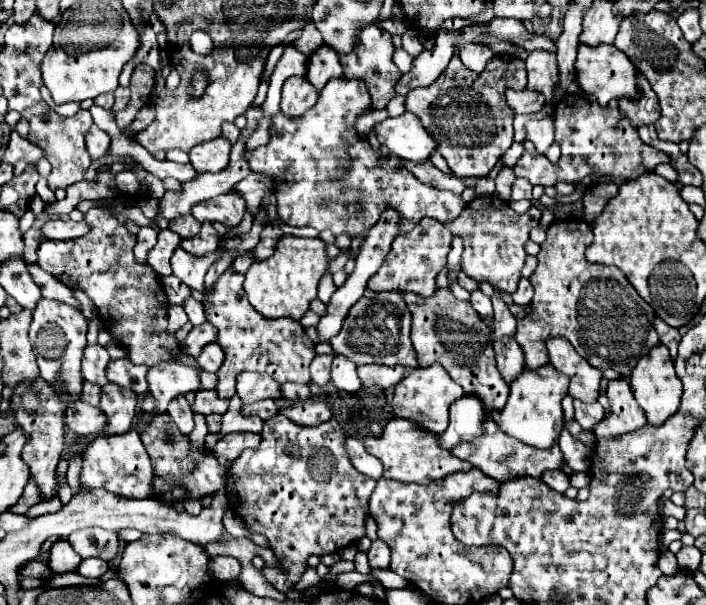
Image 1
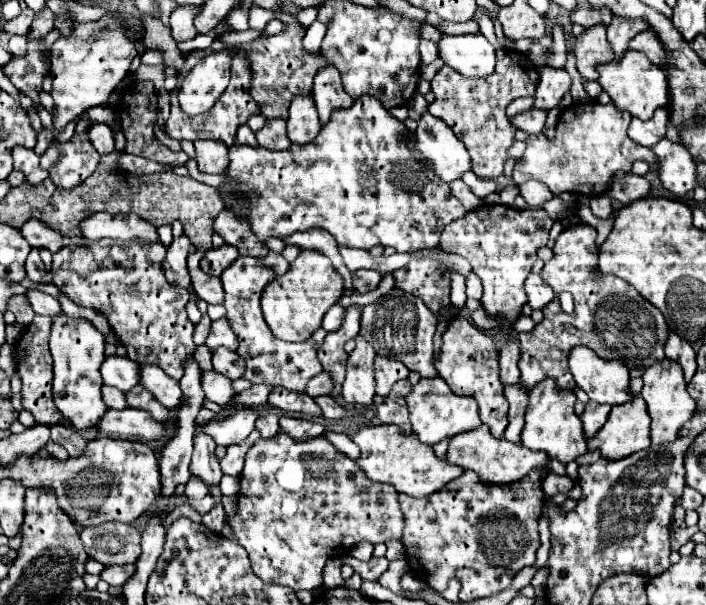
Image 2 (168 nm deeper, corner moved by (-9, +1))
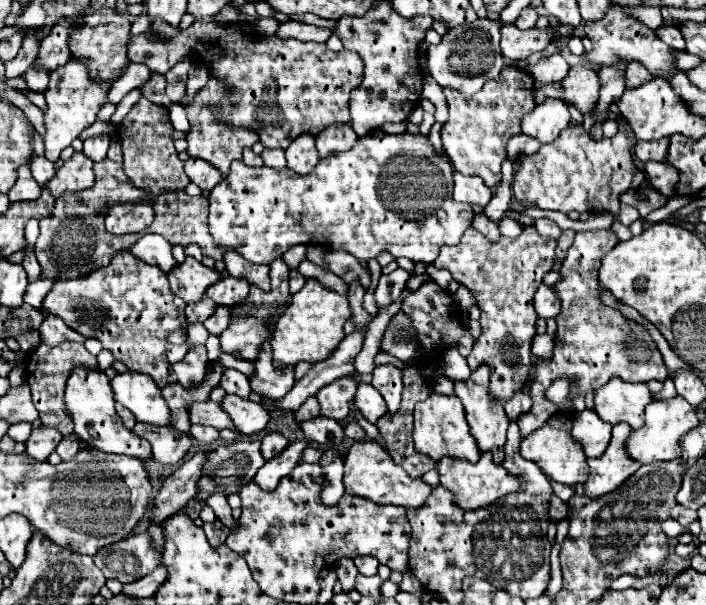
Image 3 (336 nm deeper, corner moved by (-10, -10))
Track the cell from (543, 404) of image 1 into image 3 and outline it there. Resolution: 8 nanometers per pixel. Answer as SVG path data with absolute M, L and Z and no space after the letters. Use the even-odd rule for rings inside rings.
M560 411L544 423L544 427L536 429L532 435L522 439L522 457L534 461L552 481L566 483L566 485L576 485L576 483L586 483L588 479L588 461L584 455L584 449L572 439L572 419L574 415L568 411Z

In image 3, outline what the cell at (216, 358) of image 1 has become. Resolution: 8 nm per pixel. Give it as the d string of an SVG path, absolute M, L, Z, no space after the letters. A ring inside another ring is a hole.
M224 369L224 375L220 379L220 387L226 391L226 393L234 393L238 397L244 397L248 399L250 395L250 381L244 373L236 371L236 369Z

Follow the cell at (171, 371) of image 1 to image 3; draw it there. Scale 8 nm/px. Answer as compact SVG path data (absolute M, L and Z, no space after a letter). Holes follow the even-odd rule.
M224 395L224 399L220 401L220 407L228 411L232 423L242 435L252 435L262 431L270 419L266 405L254 403L250 399L240 399L236 395Z

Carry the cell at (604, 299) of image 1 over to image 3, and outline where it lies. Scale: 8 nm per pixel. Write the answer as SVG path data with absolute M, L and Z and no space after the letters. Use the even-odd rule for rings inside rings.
M584 231L576 233L574 243L570 245L566 259L562 261L560 275L562 279L554 285L558 299L562 303L560 313L556 315L558 331L554 337L554 355L552 359L538 359L534 365L534 379L530 383L532 409L520 415L518 425L522 437L530 435L534 429L542 427L550 415L558 411L558 405L546 399L546 389L552 381L560 377L576 377L570 381L568 401L574 401L576 395L586 395L608 383L612 377L620 377L630 383L646 383L650 379L664 381L668 369L664 365L662 353L658 351L648 329L640 323L626 319L618 309L604 307L598 297L598 267L600 259L616 245L616 235L612 231Z

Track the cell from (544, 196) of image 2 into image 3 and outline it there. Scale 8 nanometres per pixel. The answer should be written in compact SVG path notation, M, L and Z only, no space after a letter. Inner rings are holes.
M536 219L536 221L534 221L534 227L538 229L540 235L552 237L552 239L558 239L560 233L562 233L560 227L558 227L554 221L550 221L550 219Z

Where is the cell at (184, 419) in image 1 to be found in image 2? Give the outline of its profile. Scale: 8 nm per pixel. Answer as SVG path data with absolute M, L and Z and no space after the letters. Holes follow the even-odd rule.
M199 428L195 432L195 452L191 462L191 476L199 478L209 490L219 486L221 482L221 466L215 458L215 442L211 442L207 436L199 436Z

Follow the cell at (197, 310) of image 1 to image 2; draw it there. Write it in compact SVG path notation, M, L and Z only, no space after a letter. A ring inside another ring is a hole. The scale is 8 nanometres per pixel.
M205 314L203 318L201 318L201 322L195 326L195 344L205 344L205 338L207 338L207 334L209 334L209 326L211 326L211 320L209 320L209 316Z

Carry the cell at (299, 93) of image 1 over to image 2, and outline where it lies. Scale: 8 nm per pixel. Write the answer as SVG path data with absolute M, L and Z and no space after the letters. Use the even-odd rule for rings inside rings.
M295 96L289 108L287 136L291 144L309 144L319 134L321 124L315 112L315 102L311 96Z

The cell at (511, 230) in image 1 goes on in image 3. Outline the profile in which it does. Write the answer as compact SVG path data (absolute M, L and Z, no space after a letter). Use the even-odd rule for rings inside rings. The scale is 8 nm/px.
M532 225L524 227L514 239L502 235L498 241L488 241L488 237L480 235L474 227L468 227L458 245L442 247L434 263L436 269L448 269L460 285L478 293L482 335L474 341L468 365L472 371L482 363L490 367L490 395L500 403L510 399L514 391L522 391L532 377L532 371L518 371L518 367L534 365L530 353L530 343L536 335L532 295L554 265L554 247L556 241L544 239Z

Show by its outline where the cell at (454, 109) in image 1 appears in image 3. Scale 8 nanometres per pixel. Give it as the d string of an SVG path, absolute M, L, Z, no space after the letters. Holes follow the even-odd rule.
M504 67L497 80L487 81L483 88L473 96L444 89L448 103L448 121L442 125L442 143L446 155L452 159L452 165L462 175L478 175L484 179L486 187L494 189L500 185L500 163L506 159L504 147L508 139L520 133L520 119L536 107L534 89L520 87L520 83L534 83L532 75L516 69Z

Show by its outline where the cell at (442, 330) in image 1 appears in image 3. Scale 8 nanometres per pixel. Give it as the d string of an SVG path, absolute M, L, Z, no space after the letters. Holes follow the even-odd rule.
M478 367L466 381L454 381L454 393L460 397L466 419L470 425L470 433L474 435L480 451L492 451L494 461L502 463L504 459L504 443L506 443L506 429L508 429L508 417L504 415L504 407L500 403L492 403L492 397L488 395L488 367Z

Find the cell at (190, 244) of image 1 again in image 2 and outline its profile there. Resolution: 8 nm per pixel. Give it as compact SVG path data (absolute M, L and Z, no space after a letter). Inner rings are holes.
M221 246L217 250L207 250L205 258L201 260L201 270L209 276L221 276L221 272L233 264L233 260L239 258L239 252L235 248Z

